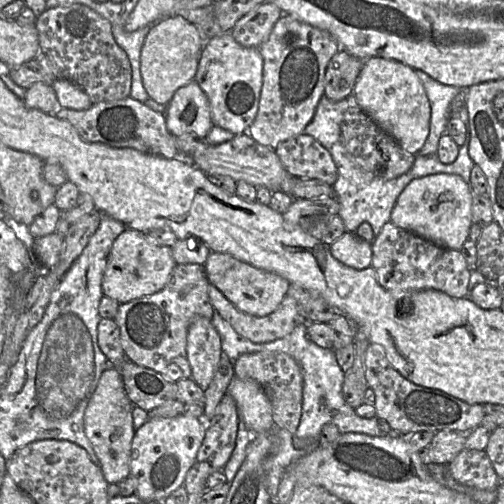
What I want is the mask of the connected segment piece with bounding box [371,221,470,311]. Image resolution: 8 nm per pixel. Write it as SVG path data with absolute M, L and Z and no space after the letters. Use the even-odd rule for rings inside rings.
M391 221L387 222L378 236L372 242L372 264L377 274L379 284L388 290L400 302L400 308L409 311L407 300L404 298L414 290L434 289L454 298L464 298L470 281L470 267L460 250L449 249L437 245L413 232L397 227Z

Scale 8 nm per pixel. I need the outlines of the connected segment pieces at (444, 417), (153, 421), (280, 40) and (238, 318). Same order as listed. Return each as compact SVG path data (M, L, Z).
M370 343L366 350L365 377L368 387L375 393L376 418L386 420L391 429L403 435L442 430L470 432L481 424L486 415L481 404L468 404L441 390L426 388L407 380L393 368L384 349L378 344Z
M194 416L149 418L132 441L130 472L136 479L135 494L144 502L163 502L185 480L206 434L206 422Z
M282 14L259 49L263 58L263 85L257 115L246 134L274 150L279 143L304 133L324 95L328 64L341 47L326 31L293 15Z
M214 285L208 288L209 299L214 310L219 312L233 329L253 343L267 343L290 334L294 328L307 323L300 314L296 301L286 295L278 308L264 317L257 317L238 310Z

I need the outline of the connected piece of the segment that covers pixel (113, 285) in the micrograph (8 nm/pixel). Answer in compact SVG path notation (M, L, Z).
M125 229L113 242L102 279L104 296L124 304L162 290L176 266L172 248L159 246L146 233Z

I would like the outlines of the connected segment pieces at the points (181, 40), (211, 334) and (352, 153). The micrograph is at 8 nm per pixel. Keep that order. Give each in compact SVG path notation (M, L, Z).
M168 15L152 24L140 56L141 76L148 96L167 105L180 87L193 81L206 41L198 27L181 16Z
M198 317L192 321L188 328L186 351L192 369L191 378L206 390L222 353L221 338L211 319Z
M353 93L346 99L348 108L341 122L341 143L349 159L362 171L382 180L391 180L409 171L415 161L415 155L403 150L390 135L382 130L360 108Z

